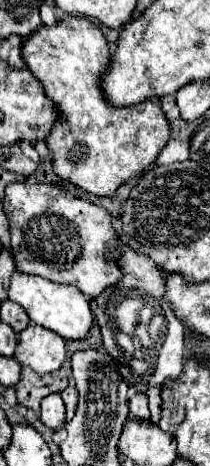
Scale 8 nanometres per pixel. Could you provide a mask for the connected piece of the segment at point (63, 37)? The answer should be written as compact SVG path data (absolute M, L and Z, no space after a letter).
M64 16L54 26L40 26L22 42L22 60L58 104L60 122L46 144L54 156L54 174L94 196L112 196L130 178L152 166L170 140L170 124L162 108L144 100L128 108L112 108L100 90L100 74L108 68L110 50L104 34L88 18Z

